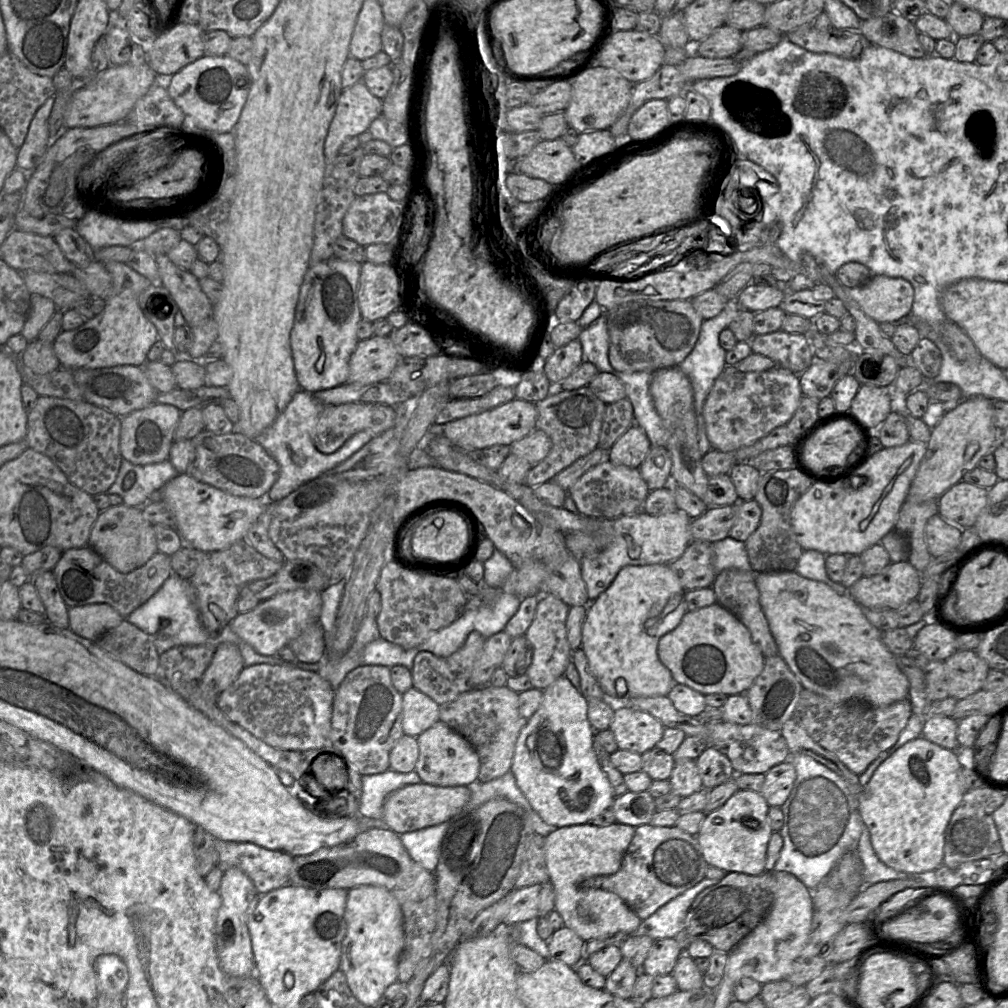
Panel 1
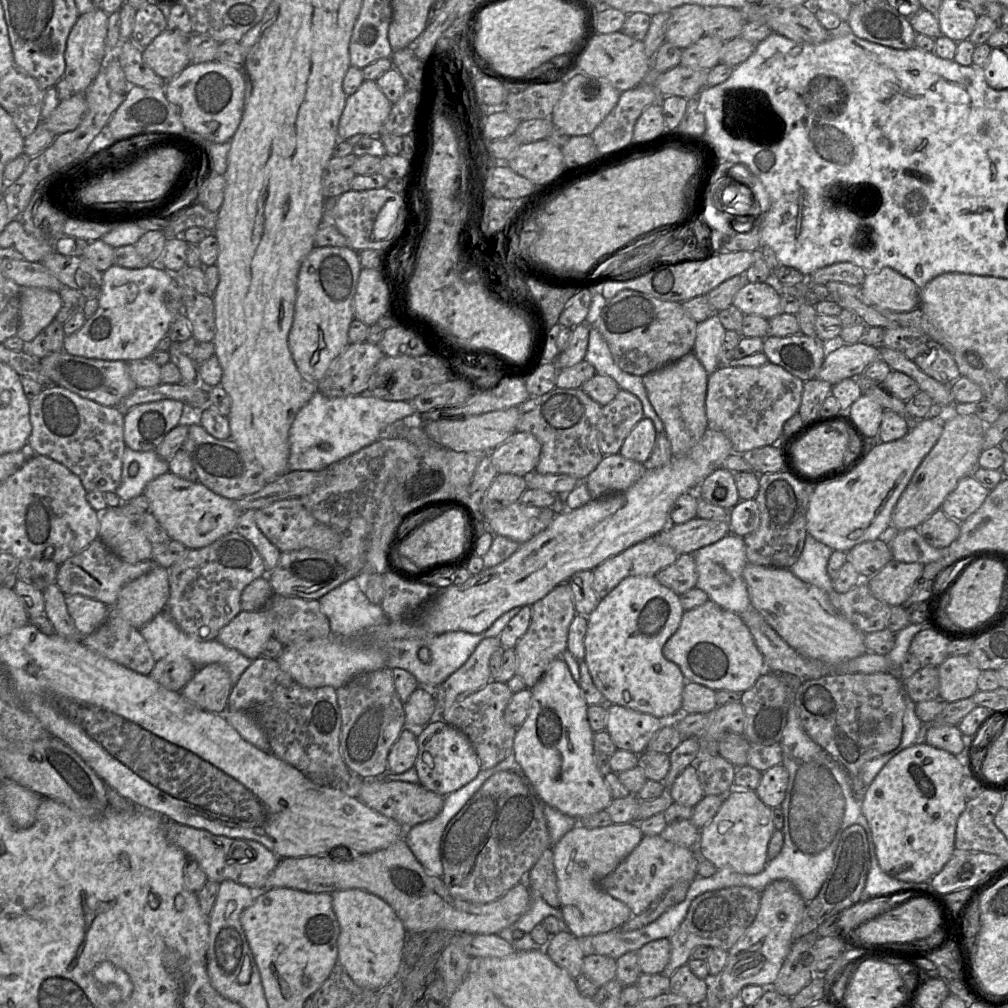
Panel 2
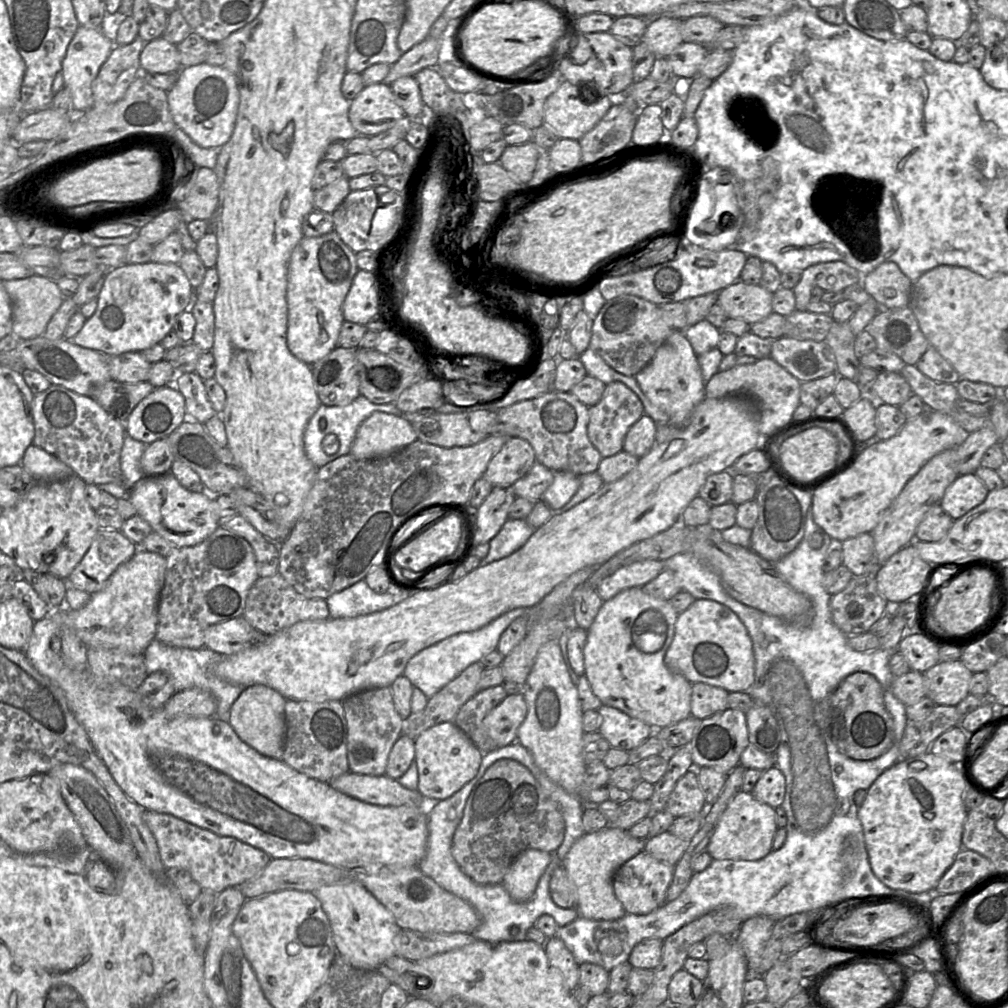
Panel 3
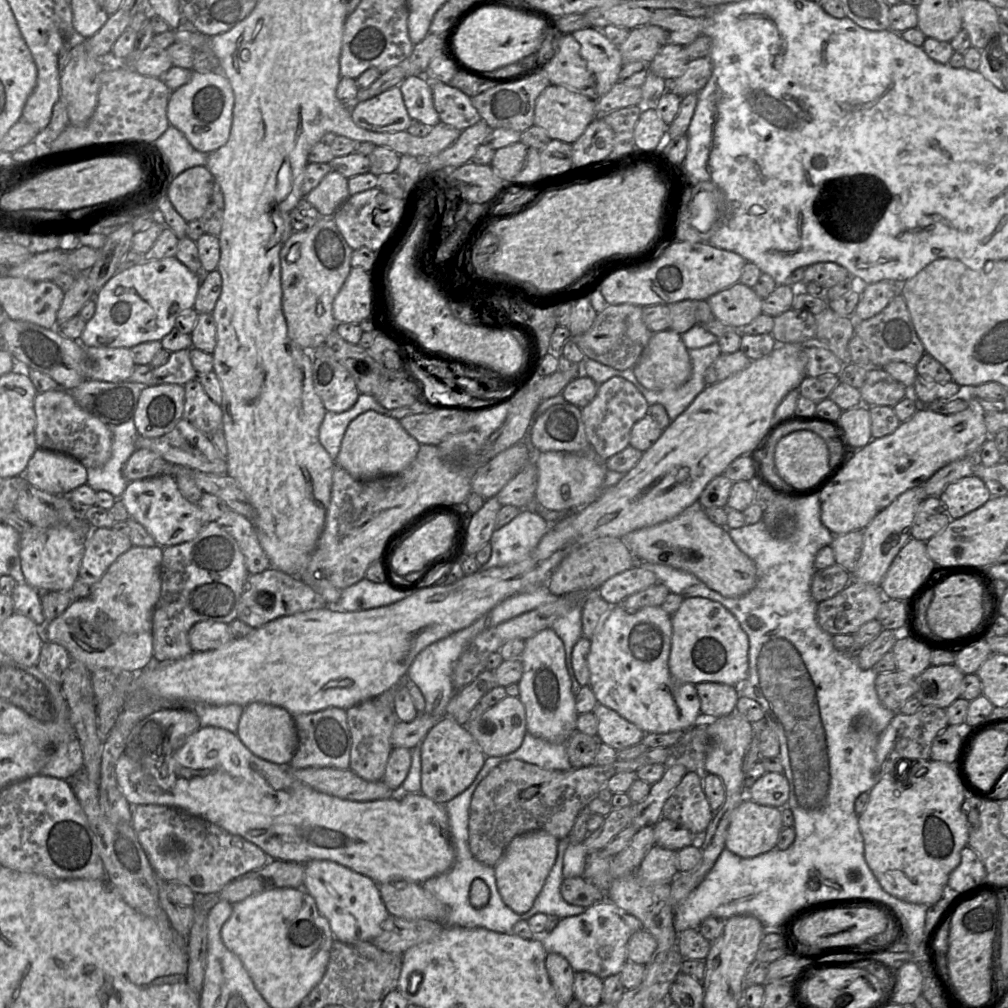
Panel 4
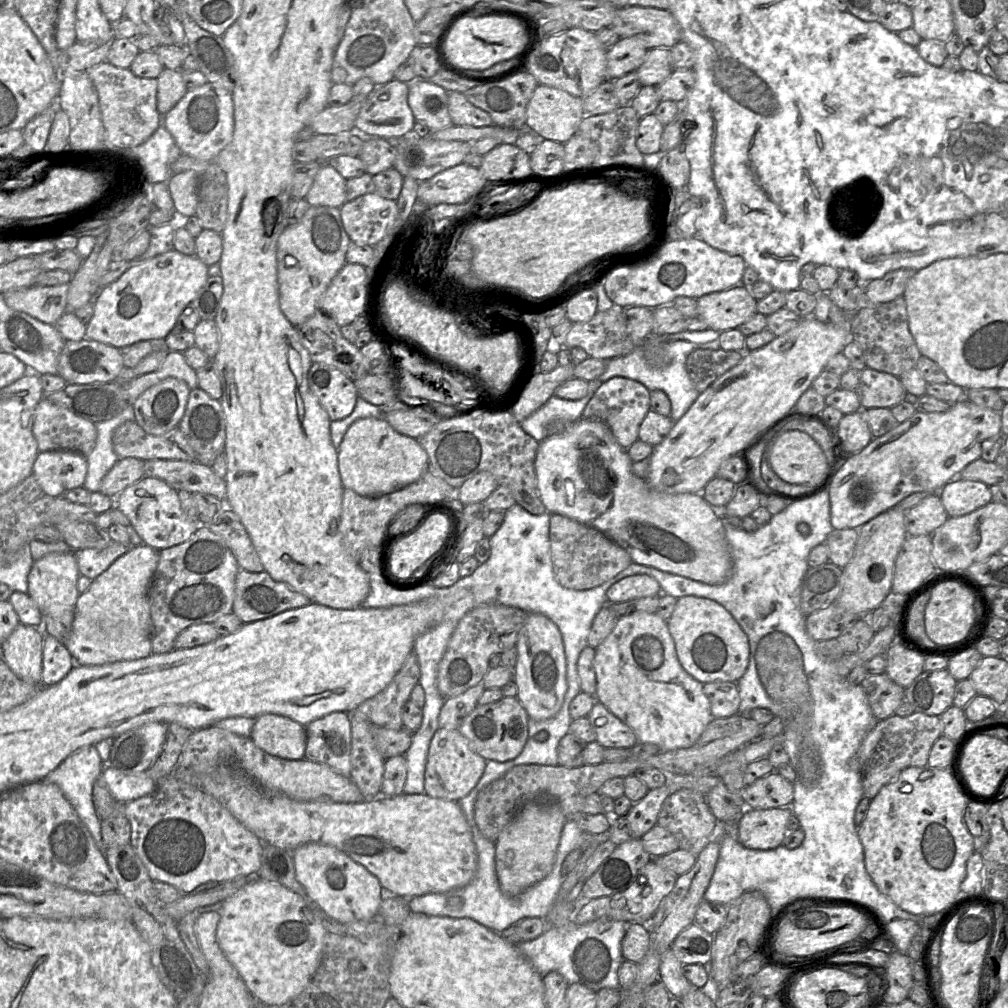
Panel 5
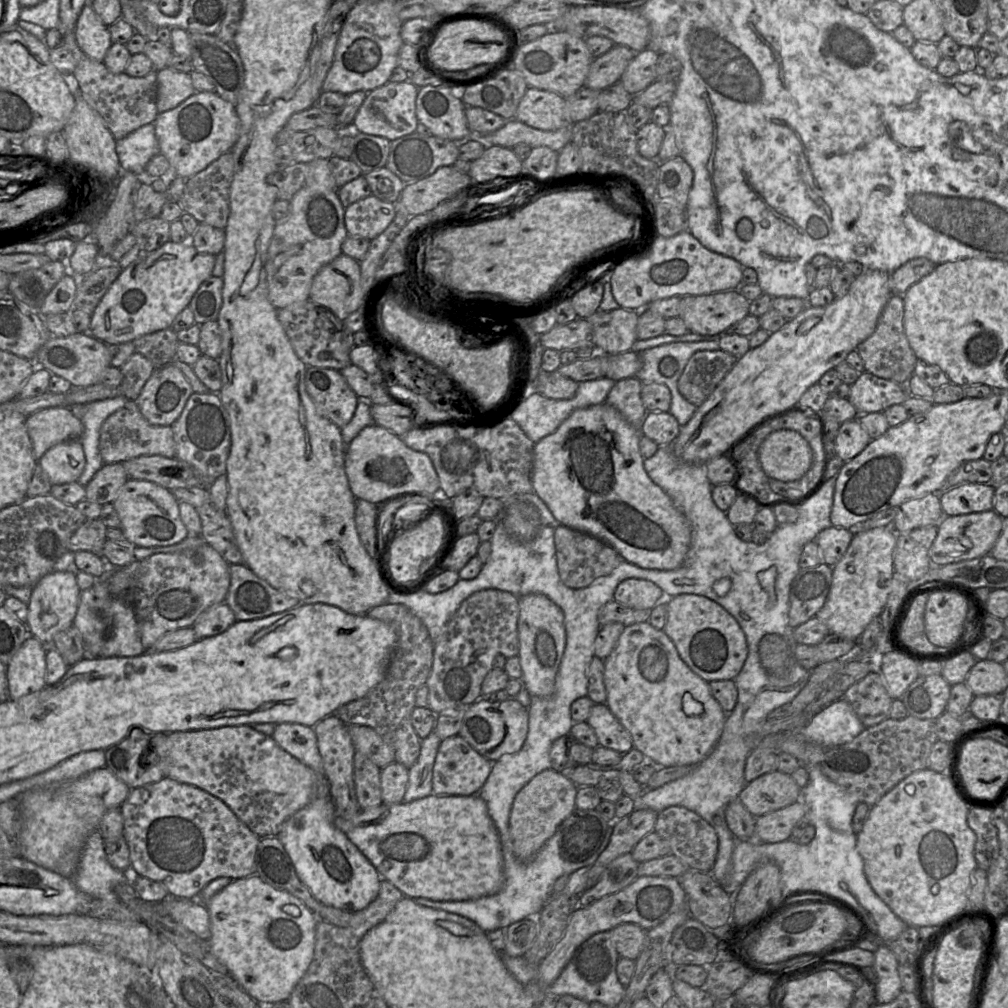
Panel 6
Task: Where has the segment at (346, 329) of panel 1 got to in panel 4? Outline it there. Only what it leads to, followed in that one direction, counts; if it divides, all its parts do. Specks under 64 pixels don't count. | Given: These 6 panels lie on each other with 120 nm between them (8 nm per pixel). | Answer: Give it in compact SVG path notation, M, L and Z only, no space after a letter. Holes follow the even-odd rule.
M322 216L313 226L294 232L280 251L282 310L289 337L305 350L316 349L336 329L333 302L351 271L353 249L336 226L333 216Z

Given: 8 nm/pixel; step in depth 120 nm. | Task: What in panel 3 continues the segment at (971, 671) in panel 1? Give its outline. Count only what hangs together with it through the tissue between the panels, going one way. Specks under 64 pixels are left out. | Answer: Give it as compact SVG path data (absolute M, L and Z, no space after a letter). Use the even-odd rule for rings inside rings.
M960 659L939 661L923 673L926 697L936 705L956 706L970 694L972 674Z

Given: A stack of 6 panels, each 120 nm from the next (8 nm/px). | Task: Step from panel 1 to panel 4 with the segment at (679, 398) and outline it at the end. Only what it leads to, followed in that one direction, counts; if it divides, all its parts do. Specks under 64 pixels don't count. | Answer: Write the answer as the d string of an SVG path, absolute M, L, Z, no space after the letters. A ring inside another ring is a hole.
M671 329L653 333L633 367L633 373L644 387L655 392L684 384L691 376L692 363L689 349L683 343L681 335Z

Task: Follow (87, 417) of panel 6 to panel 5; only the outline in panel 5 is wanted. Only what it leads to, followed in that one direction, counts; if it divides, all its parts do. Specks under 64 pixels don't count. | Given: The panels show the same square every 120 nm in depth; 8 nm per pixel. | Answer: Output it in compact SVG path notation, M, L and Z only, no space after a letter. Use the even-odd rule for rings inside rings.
M133 405L127 406L110 420L95 423L98 436L93 451L86 457L87 475L83 484L88 491L99 491L103 477L118 461L119 457L113 450L112 435L126 421L135 421Z

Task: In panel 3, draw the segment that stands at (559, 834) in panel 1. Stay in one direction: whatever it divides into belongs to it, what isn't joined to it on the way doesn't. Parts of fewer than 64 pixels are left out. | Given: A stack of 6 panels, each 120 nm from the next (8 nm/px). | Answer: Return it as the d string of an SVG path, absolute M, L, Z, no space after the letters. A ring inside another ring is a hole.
M606 827L585 833L570 848L561 865L577 888L576 909L579 917L590 920L617 920L626 914L613 891L615 872L629 859L645 849L646 839L632 837L628 830Z

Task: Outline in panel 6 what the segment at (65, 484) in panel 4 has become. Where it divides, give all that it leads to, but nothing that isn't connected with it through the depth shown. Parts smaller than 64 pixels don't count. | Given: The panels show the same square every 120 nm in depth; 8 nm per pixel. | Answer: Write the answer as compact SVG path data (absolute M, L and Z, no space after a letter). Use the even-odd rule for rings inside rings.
M70 440L53 446L37 464L47 474L52 485L77 481L86 464L81 441Z

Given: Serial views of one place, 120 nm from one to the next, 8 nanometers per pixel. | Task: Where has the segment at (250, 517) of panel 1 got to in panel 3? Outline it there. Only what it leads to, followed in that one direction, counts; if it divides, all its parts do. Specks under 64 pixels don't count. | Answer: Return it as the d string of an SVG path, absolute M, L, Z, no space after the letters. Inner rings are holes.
M174 475L143 476L128 491L126 497L139 515L156 532L174 547L194 546L211 535L221 525L213 496L207 491L192 492L184 488Z

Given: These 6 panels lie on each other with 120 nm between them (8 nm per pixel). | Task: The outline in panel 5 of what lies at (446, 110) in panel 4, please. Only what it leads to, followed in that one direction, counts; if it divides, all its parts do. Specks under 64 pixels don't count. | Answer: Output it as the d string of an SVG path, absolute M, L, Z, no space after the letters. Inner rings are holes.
M448 93L448 111L454 125L487 127L493 124L490 114L470 103L463 93Z

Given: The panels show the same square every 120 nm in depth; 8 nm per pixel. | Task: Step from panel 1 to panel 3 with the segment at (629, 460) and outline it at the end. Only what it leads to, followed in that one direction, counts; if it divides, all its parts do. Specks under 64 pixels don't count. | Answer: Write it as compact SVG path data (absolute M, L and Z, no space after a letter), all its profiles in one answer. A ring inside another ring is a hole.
M643 414L627 431L623 441L623 451L641 458L655 444L657 425L648 415Z

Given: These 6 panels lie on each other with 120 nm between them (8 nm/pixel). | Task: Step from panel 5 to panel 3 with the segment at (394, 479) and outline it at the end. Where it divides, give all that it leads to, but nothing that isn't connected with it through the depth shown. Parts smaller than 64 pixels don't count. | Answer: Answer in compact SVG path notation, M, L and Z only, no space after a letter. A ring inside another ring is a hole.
M376 411L359 426L350 454L357 459L378 458L401 450L417 439L409 421Z

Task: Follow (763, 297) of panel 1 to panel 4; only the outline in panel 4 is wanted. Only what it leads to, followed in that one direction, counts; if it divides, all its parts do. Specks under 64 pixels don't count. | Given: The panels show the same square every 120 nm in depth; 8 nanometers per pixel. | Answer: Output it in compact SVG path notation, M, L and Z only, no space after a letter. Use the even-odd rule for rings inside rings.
M738 282L707 299L714 317L741 330L762 313L763 299L753 288Z

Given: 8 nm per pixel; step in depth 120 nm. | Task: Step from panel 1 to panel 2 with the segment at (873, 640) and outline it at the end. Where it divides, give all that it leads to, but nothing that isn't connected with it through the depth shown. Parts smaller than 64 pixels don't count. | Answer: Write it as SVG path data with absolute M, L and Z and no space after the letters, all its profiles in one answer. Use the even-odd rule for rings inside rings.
M747 563L743 570L749 598L756 609L796 652L826 665L838 665L865 653L865 635L833 606L820 588L802 581L789 569Z

